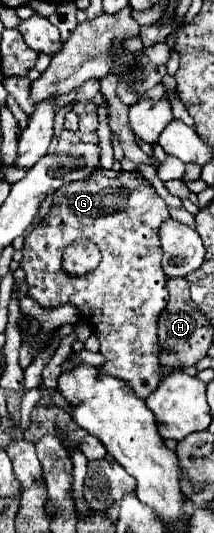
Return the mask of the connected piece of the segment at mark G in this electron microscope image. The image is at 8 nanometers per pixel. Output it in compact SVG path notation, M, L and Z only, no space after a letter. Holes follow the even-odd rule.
M94 172L90 178L82 182L72 182L60 188L54 194L54 206L50 214L36 226L24 242L20 268L26 272L28 282L28 296L34 298L42 308L56 308L60 304L76 304L84 322L92 326L100 340L100 352L106 356L106 364L102 366L104 372L128 382L136 396L146 398L156 390L160 384L160 362L158 362L158 336L156 336L156 322L160 312L168 302L166 290L166 274L162 272L162 250L158 240L160 224L170 218L168 206L156 194L156 190L140 178L136 172L118 172L118 178L108 178L100 172ZM76 238L92 240L100 252L102 262L94 272L86 276L68 276L62 266L62 252L66 244L74 242Z

